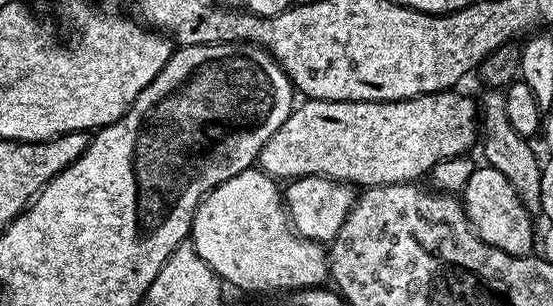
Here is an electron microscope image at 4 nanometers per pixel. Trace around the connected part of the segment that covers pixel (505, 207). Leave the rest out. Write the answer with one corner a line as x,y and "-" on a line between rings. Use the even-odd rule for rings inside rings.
486,164
474,168
463,190
463,204
473,229
488,245
499,247
499,251
507,251
507,255
516,257
527,257
534,252
534,218
525,210
519,195
515,195
515,187
507,183
502,173

